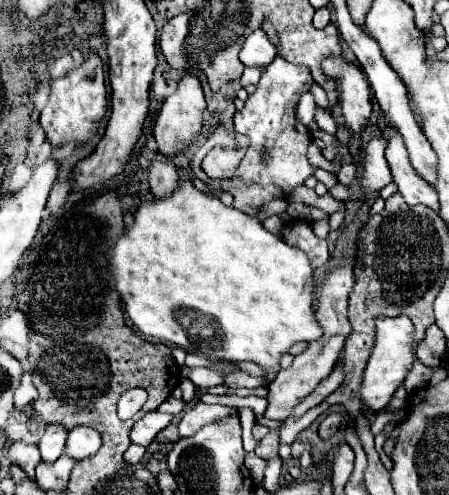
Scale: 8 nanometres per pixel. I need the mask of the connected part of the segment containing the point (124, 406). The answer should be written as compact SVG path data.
M139 387L129 389L127 393L123 393L121 399L119 399L119 403L117 403L119 417L121 417L123 421L125 421L125 419L131 419L131 417L143 407L145 399L147 399L147 391L145 391L145 389L139 389Z

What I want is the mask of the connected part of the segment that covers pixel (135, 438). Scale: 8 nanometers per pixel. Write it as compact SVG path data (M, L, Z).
M157 411L147 413L147 415L145 415L143 419L139 419L139 421L135 423L135 427L131 429L131 433L129 433L131 443L141 445L141 447L147 447L147 445L153 441L153 437L155 437L161 429L165 429L165 427L169 425L171 419L173 419L173 415L169 415L169 413L157 413Z

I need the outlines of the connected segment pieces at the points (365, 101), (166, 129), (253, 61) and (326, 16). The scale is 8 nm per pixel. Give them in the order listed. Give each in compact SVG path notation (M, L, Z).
M343 57L325 59L323 67L325 73L337 81L339 105L345 117L345 125L353 133L361 133L367 127L373 111L371 89L365 79L365 73L359 67L345 63Z
M183 77L179 81L177 91L165 99L161 113L159 113L155 127L153 127L159 153L165 157L175 157L189 143L193 143L203 127L203 111L205 111L205 97L203 97L203 89L201 89L199 79L197 77Z
M261 29L253 31L251 37L247 37L245 47L241 49L241 55L239 55L245 67L251 67L251 65L265 67L273 61L273 57L275 57L275 47Z
M327 7L317 9L317 11L315 11L315 17L313 17L313 25L315 25L317 29L323 29L323 27L327 27L329 23L331 23L331 13L329 13L329 9L327 9Z

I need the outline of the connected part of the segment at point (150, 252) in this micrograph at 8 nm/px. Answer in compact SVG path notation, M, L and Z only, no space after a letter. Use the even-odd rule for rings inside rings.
M185 181L175 189L175 193L167 199L153 199L153 203L145 203L137 209L135 213L135 223L133 227L125 229L125 235L119 237L113 249L111 257L113 265L113 277L115 277L115 291L125 303L125 311L133 325L147 337L155 339L165 339L187 353L199 351L201 355L213 357L213 359L227 359L227 361L253 361L265 369L277 367L281 357L289 353L289 347L293 347L299 341L315 341L321 337L321 327L315 319L315 309L313 309L313 269L309 265L309 257L295 249L289 247L281 237L273 235L263 227L263 223L257 217L249 217L233 207L225 207L217 197L207 197L205 193L197 191L191 181Z

